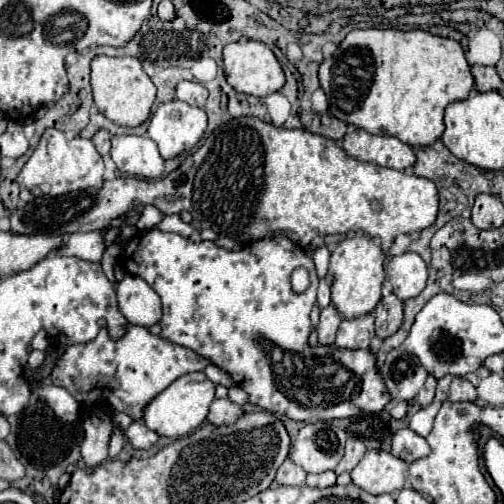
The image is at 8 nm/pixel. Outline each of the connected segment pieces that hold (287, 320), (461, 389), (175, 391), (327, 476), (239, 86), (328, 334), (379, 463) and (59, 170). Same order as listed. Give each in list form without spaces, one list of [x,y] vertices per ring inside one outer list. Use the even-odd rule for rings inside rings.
[[[150,229],[122,243],[120,263],[130,275],[142,277],[160,295],[164,309],[160,337],[188,347],[206,357],[212,365],[222,367],[234,383],[248,393],[250,405],[286,415],[292,421],[332,421],[360,413],[380,413],[392,401],[370,347],[336,351],[334,347],[308,345],[310,311],[316,305],[318,277],[312,259],[288,237],[276,235],[274,239],[258,241],[256,255],[252,247],[226,251],[212,241],[194,243],[178,233]],[[296,267],[306,267],[310,271],[310,289],[304,293],[294,293],[290,287],[290,273]]]
[[[454,377],[450,391],[448,391],[450,401],[474,401],[476,399],[476,387],[466,381],[464,377]]]
[[[186,373],[148,403],[142,421],[148,429],[154,429],[158,435],[178,439],[182,435],[192,433],[206,421],[208,405],[212,401],[214,401],[214,383],[204,373]]]
[[[324,471],[324,473],[318,473],[318,475],[308,475],[306,479],[306,485],[308,487],[330,487],[336,483],[336,473],[334,471]]]
[[[250,39],[236,41],[224,47],[224,75],[236,91],[254,97],[268,97],[270,93],[280,91],[284,85],[284,73],[274,53],[264,43]]]
[[[334,305],[322,309],[320,313],[320,323],[318,323],[318,339],[320,345],[334,345],[334,337],[338,331],[338,325],[342,321],[342,315]]]
[[[366,451],[360,463],[352,469],[352,483],[370,495],[400,491],[408,479],[408,463],[386,453]]]
[[[46,129],[40,137],[38,147],[34,149],[32,157],[26,161],[18,175],[18,185],[32,191],[36,197],[58,197],[72,191],[84,191],[88,187],[100,189],[104,183],[104,161],[100,153],[94,149],[90,139],[72,137],[68,139],[58,129]]]

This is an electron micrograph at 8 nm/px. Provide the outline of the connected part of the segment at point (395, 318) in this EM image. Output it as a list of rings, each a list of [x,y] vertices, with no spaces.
[[[394,293],[382,297],[374,309],[374,317],[376,317],[376,335],[380,339],[394,335],[402,325],[402,301]]]

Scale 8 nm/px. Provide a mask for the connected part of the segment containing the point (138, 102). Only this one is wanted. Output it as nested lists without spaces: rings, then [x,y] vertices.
[[[98,55],[92,59],[90,85],[94,93],[94,105],[98,111],[114,121],[116,125],[138,127],[150,117],[150,109],[156,97],[156,87],[152,79],[142,71],[142,65],[134,57],[106,57]]]

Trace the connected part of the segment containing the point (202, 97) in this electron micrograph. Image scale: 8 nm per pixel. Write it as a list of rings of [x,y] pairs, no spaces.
[[[180,81],[176,85],[176,95],[180,101],[194,105],[194,107],[204,107],[206,99],[208,99],[208,91],[206,87],[202,87],[196,81]]]

